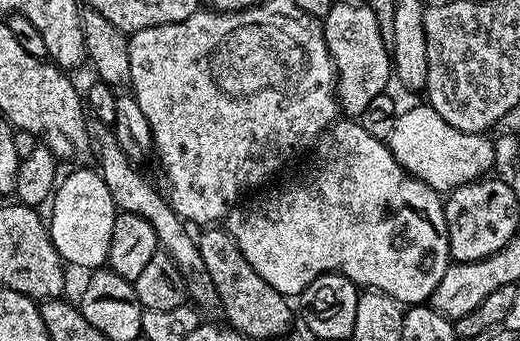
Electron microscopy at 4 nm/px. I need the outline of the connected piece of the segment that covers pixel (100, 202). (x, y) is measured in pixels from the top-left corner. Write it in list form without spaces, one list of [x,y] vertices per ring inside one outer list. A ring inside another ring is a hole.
[[[73,170],[60,179],[59,185],[51,199],[53,215],[48,215],[49,235],[59,252],[62,262],[70,267],[78,266],[84,272],[92,272],[104,267],[109,260],[111,248],[111,228],[115,228],[115,216],[119,213],[117,205],[111,200],[111,192],[107,192],[107,184],[100,173],[93,170]]]

